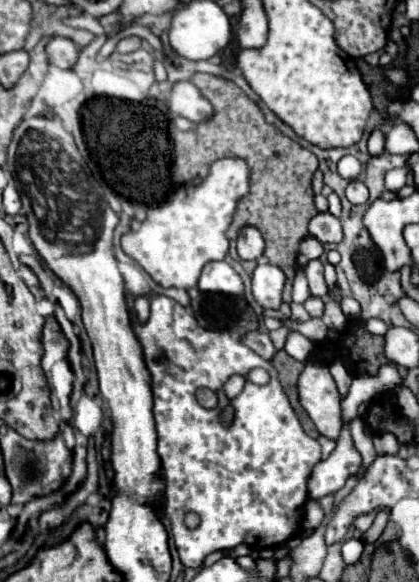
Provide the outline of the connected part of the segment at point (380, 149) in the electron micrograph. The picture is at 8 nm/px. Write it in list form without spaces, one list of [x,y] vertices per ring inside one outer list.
[[[375,128],[369,136],[369,154],[371,156],[379,156],[385,152],[385,136],[381,128]]]

